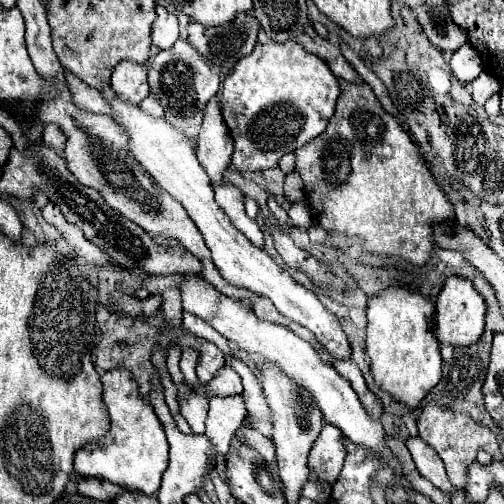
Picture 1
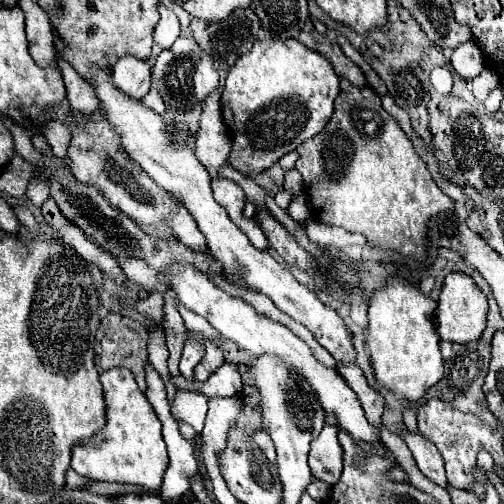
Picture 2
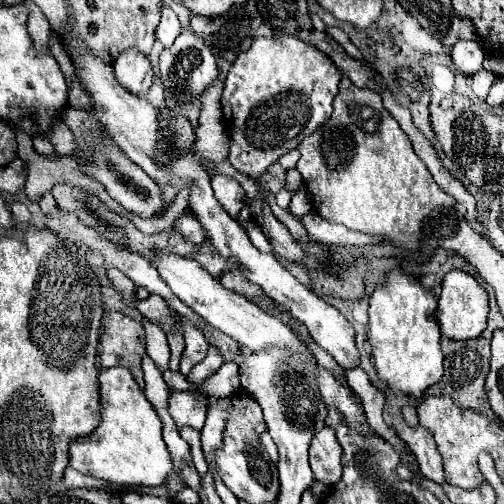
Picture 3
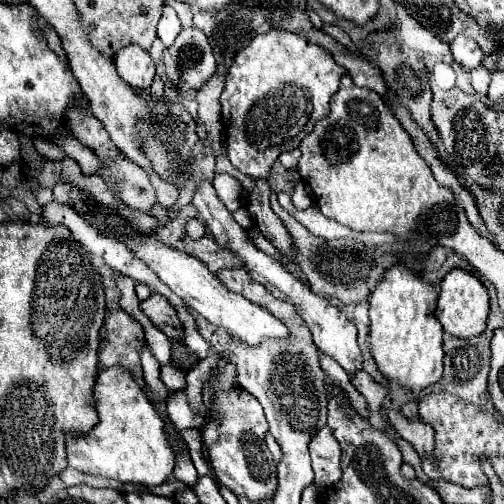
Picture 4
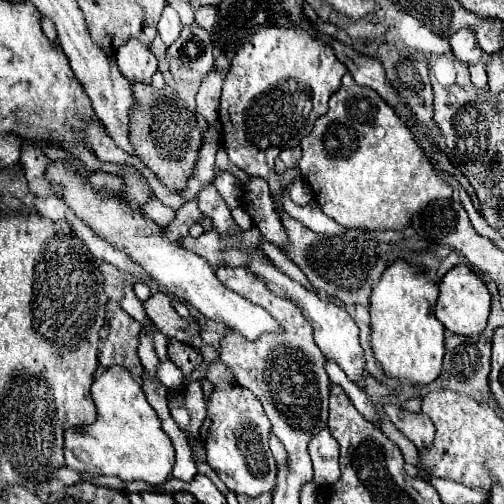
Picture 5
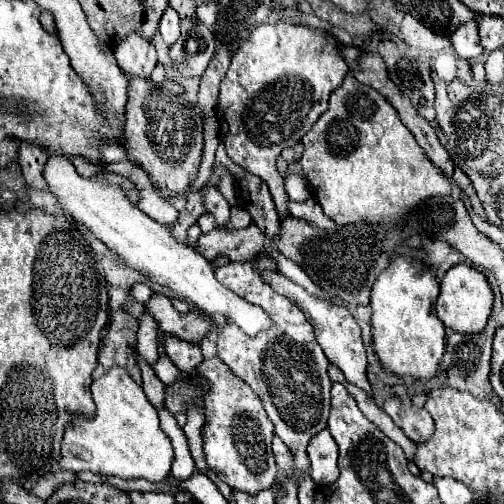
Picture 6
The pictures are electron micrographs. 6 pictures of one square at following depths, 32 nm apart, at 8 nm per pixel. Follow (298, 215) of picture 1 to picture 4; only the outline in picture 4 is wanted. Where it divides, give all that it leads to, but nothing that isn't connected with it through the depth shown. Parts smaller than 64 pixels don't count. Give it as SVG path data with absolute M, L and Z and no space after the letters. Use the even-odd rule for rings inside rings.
M301 180L294 186L291 198L292 204L294 204L298 210L306 210L306 208L310 208L313 203L311 193Z

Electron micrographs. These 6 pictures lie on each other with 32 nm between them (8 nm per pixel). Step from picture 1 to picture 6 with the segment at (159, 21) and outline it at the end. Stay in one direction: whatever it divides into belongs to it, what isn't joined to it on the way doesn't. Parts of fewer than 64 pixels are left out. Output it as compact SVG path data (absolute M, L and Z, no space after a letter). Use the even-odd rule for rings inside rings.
M168 6L164 10L158 30L160 30L160 34L162 34L162 38L164 38L164 42L168 46L172 46L178 40L178 36L180 36L180 16L178 16L178 12L174 8Z

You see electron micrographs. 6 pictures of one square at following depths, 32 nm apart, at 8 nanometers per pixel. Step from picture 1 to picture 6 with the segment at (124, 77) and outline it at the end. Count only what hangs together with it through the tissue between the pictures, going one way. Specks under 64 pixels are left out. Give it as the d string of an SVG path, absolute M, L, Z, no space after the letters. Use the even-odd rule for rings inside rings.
M128 36L128 40L124 40L124 44L118 44L114 48L114 56L118 60L120 70L128 78L150 80L150 74L158 64L152 42L140 38L140 36Z

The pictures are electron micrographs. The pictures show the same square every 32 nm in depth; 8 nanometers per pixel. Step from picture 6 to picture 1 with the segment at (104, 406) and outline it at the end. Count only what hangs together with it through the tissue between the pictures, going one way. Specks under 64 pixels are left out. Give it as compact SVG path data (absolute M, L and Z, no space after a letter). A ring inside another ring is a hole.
M116 368L102 376L102 402L110 416L110 432L104 440L76 452L74 468L80 476L108 480L128 492L140 492L144 496L156 496L162 474L168 468L168 442L164 428L152 408L136 396L136 382L124 368Z

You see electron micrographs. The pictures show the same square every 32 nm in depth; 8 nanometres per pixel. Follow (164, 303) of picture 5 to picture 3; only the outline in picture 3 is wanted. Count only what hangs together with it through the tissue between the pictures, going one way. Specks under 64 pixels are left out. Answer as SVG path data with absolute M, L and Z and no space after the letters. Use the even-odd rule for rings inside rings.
M150 294L146 300L138 300L138 302L136 302L136 308L138 308L138 312L140 312L146 320L150 320L150 322L162 326L162 328L166 326L166 328L170 330L170 326L172 326L172 322L170 322L170 312L168 312L168 306L166 306L166 302L164 302L162 296Z

